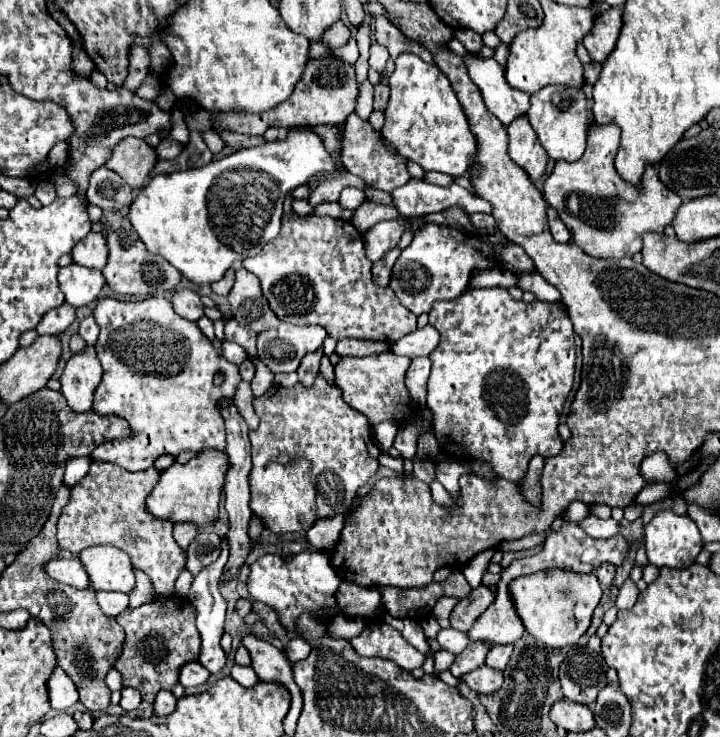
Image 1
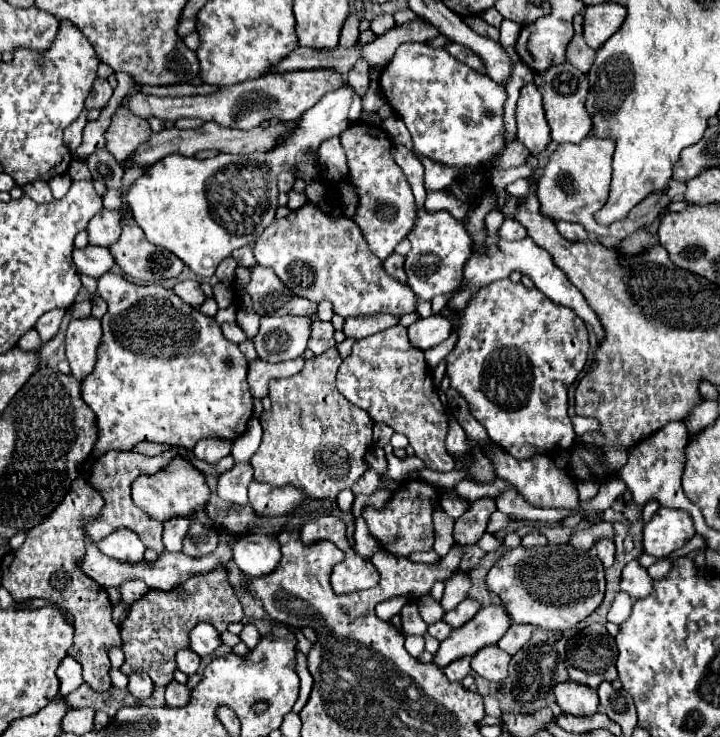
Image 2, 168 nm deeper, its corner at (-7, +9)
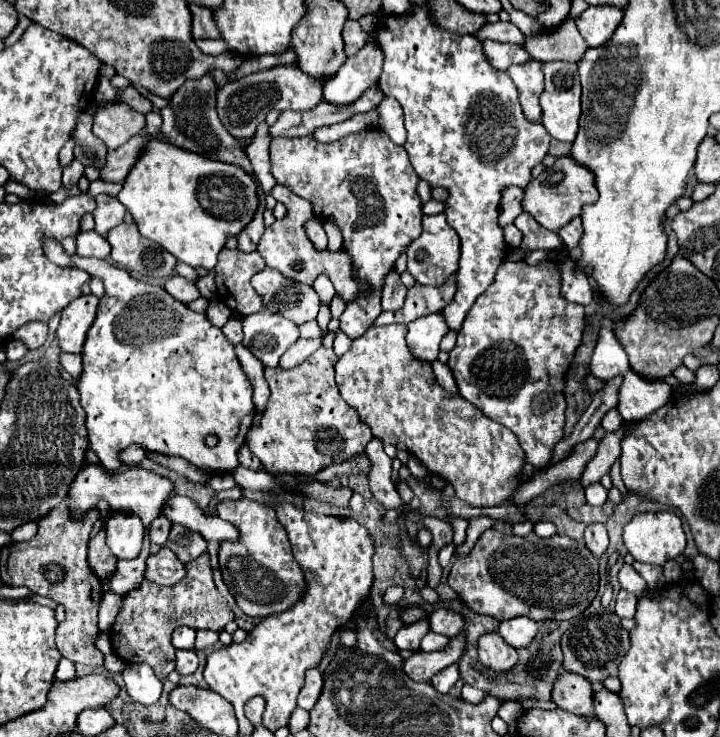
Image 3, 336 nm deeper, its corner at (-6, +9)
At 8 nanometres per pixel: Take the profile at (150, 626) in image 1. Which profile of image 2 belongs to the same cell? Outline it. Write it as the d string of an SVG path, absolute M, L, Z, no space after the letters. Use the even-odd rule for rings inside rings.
M216 566L210 574L198 574L188 580L188 586L178 586L170 592L150 590L130 606L128 618L120 624L122 650L126 656L120 668L126 676L134 672L150 674L154 686L166 686L174 678L176 652L190 646L190 632L196 624L208 623L220 630L227 630L230 623L242 622L244 610L228 582L228 574L222 566Z

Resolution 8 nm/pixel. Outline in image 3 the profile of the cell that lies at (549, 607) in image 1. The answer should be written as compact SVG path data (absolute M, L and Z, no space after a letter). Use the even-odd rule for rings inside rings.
M489 528L479 536L475 548L469 552L467 558L455 560L449 572L449 586L457 592L459 600L475 614L493 616L497 620L509 620L515 616L529 616L537 622L569 620L581 614L593 602L599 588L597 570L597 558L587 550L583 542L575 542L569 536L555 534L551 538L539 538L535 532L529 536L515 536Z

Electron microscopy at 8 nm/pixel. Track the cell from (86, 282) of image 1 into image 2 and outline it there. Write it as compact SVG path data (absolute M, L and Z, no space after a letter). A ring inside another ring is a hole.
M86 246L80 250L74 250L72 254L74 264L78 274L82 276L90 276L90 278L100 278L106 272L112 270L114 266L114 258L110 254L108 248L100 248L100 246Z

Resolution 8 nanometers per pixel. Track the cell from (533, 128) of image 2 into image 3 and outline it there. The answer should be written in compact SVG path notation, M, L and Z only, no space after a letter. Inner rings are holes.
M529 60L525 64L511 66L507 72L519 90L519 102L525 110L525 116L531 122L539 122L541 120L539 96L543 92L543 62Z

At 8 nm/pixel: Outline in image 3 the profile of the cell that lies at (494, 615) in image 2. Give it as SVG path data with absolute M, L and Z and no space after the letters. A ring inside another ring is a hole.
M459 634L457 638L453 638L449 642L449 646L445 650L437 650L431 654L421 652L421 650L415 652L411 658L407 658L403 662L403 670L415 682L429 682L429 678L433 678L433 674L437 674L445 666L455 664L461 658L463 650L465 650L465 638L463 638L463 634Z

